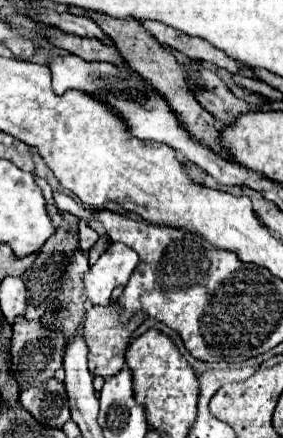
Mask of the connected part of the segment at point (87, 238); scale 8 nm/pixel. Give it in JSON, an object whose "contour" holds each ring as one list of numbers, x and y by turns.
{"contour":[[81,222,79,224,79,228,77,228,77,236,79,236,79,246,81,246,81,250,83,252,87,252,95,242,97,242,97,232,93,230,93,228,89,228,85,222]]}

